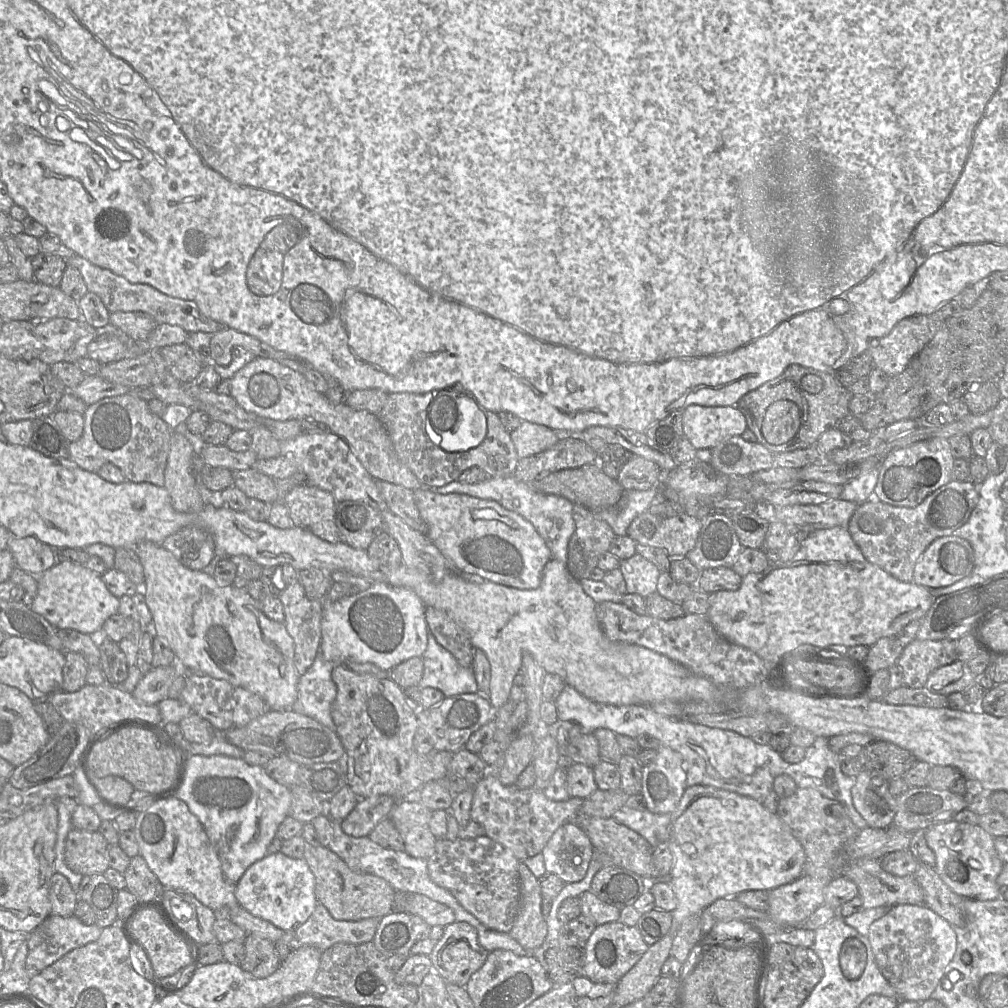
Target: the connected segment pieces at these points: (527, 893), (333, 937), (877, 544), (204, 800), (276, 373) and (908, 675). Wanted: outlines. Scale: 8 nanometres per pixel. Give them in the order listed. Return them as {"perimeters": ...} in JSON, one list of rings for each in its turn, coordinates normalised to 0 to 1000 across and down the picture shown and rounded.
{"perimeters":[[[[516,854],[516,899],[506,923],[506,929],[522,943],[536,939],[541,934],[544,919],[538,908],[538,886],[535,872]]],[[[314,896],[309,909],[292,923],[294,938],[306,938],[321,943],[333,936],[360,937],[370,934],[377,911],[364,911],[353,914],[331,912],[324,901]]],[[[944,476],[919,493],[907,504],[889,503],[863,495],[849,504],[840,521],[857,553],[895,577],[906,576],[907,562],[930,534],[942,532],[956,521],[971,496],[965,478]]],[[[189,749],[187,752],[183,776],[179,784],[177,785],[175,791],[183,795],[186,798],[188,806],[195,810],[218,851],[220,865],[223,872],[230,878],[233,878],[239,872],[243,864],[251,856],[265,848],[265,841],[274,829],[274,825],[276,823],[277,818],[287,809],[287,802],[289,799],[289,782],[282,780],[270,773],[264,767],[263,762],[261,760],[248,759],[241,752],[232,752],[222,749]]],[[[253,354],[236,367],[228,376],[228,392],[243,408],[274,418],[313,417],[319,419],[325,424],[327,429],[334,431],[344,438],[355,456],[374,477],[384,477],[410,487],[419,484],[419,480],[411,469],[395,454],[387,433],[374,412],[363,407],[350,406],[344,401],[331,402],[327,400],[321,391],[312,386],[301,370],[292,368],[268,355]]],[[[908,634],[897,643],[890,660],[896,668],[896,681],[915,683],[926,666],[946,656],[947,636]]]]}

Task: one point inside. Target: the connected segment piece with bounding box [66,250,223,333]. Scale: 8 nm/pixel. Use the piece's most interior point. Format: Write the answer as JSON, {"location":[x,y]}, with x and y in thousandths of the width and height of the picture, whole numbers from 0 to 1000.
{"location":[117,292]}

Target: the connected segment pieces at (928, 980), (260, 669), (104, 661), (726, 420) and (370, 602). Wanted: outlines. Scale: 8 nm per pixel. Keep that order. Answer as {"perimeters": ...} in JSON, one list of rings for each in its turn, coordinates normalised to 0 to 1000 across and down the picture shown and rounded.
{"perimeters":[[[[890,897],[884,899],[877,909],[863,918],[860,930],[874,965],[888,980],[894,992],[912,995],[924,989],[949,940],[949,928],[946,921],[919,898]]],[[[142,537],[134,548],[143,564],[142,590],[151,610],[150,625],[166,636],[175,651],[175,658],[186,667],[225,675],[261,692],[269,704],[289,704],[295,693],[298,671],[292,661],[292,636],[282,618],[266,613],[258,604],[257,596],[245,587],[228,581],[218,581],[211,571],[200,565],[188,565],[160,541]]],[[[103,633],[97,641],[99,660],[107,679],[117,681],[127,672],[127,659],[124,649],[117,639],[108,633]]],[[[682,403],[677,409],[678,434],[690,445],[706,445],[721,434],[735,433],[741,426],[738,412],[730,403]]],[[[372,577],[364,584],[348,591],[334,596],[327,596],[323,593],[319,598],[317,648],[324,656],[332,659],[340,659],[344,656],[368,658],[385,667],[409,652],[419,652],[424,643],[423,602],[415,590],[406,583]]]]}

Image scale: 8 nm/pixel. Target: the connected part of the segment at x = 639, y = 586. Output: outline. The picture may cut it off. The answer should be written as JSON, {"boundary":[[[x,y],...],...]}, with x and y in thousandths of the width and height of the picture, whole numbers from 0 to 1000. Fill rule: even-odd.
{"boundary":[[[630,549],[627,553],[615,556],[614,564],[621,579],[621,588],[631,588],[641,593],[652,586],[655,565],[640,553]]]}

